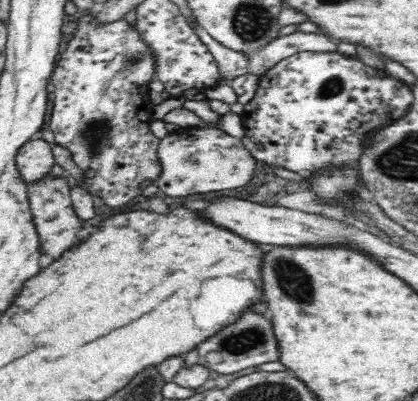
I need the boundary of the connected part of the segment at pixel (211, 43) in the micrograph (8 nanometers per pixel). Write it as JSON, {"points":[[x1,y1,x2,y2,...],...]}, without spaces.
{"points":[[199,25,195,26,194,32,197,37,201,39,209,49,210,54,216,59,216,64,218,65,219,84,229,83,234,78,238,76,243,76,244,74,253,74,260,77,263,73,268,72,281,62,285,58,290,58,293,54,298,54,298,52,303,52,303,50,312,50,313,52,333,52,337,50,337,44,331,42,327,36,323,34,307,34,307,32,296,31,293,34,287,34,287,36,278,37,273,39,269,44,265,45,261,50,257,51,255,54,247,54,244,52,235,52,231,49,225,48,221,43,218,43,209,34,203,31]]}

